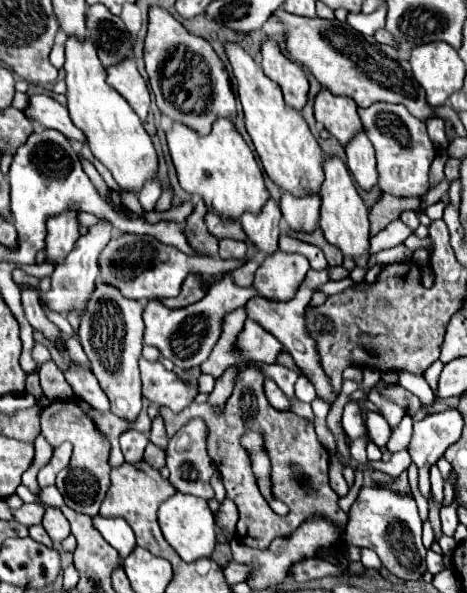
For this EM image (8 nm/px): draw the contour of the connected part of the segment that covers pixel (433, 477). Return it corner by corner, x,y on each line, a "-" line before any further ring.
436,464
430,469
430,482
434,501
442,504
444,498
444,481

